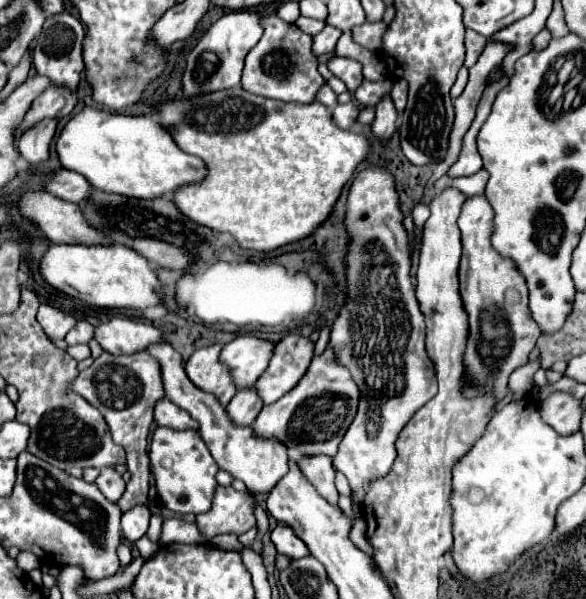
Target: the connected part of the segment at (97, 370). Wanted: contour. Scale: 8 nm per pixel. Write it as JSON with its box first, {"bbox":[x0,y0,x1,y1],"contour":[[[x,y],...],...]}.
{"bbox":[71,351,165,513],"contour":[[[137,351],[133,355],[111,355],[101,353],[91,367],[79,373],[71,389],[77,395],[83,395],[93,407],[101,411],[105,417],[113,439],[127,453],[127,469],[131,471],[131,481],[127,483],[125,493],[117,501],[121,513],[129,511],[135,505],[147,505],[147,489],[149,489],[149,457],[147,457],[147,435],[153,423],[153,407],[165,395],[161,383],[159,363],[147,353]]]}

